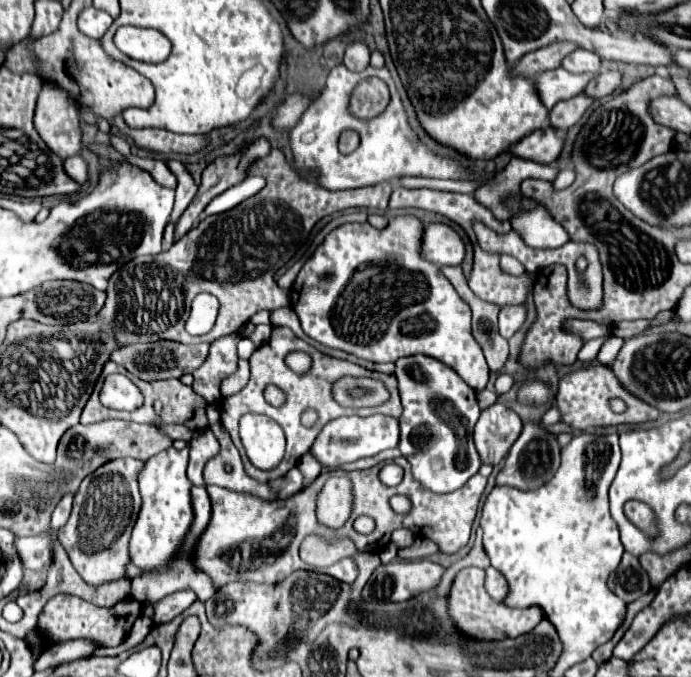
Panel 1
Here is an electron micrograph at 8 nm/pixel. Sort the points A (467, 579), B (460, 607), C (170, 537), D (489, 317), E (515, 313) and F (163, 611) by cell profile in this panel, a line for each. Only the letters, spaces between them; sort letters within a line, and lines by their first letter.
A B
C
D
E
F

